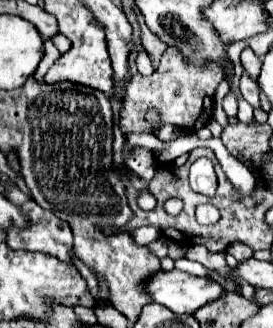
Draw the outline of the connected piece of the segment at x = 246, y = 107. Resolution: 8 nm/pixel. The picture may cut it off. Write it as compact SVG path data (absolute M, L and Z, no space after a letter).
M236 90L235 93L237 94L237 104L239 104L239 114L237 114L237 118L241 122L249 124L253 120L253 108L243 98L239 90Z

